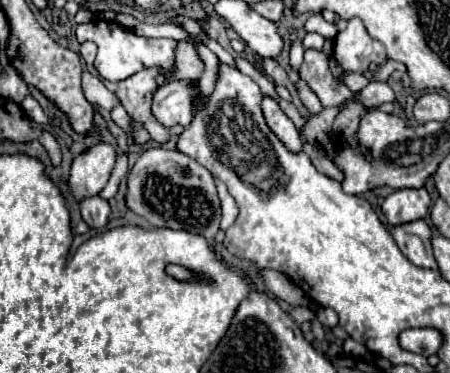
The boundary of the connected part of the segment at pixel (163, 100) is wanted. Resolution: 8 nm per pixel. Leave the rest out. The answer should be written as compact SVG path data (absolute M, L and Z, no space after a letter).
M197 79L173 81L161 85L153 97L153 115L165 125L183 125L187 127L195 117L197 97L201 93Z

